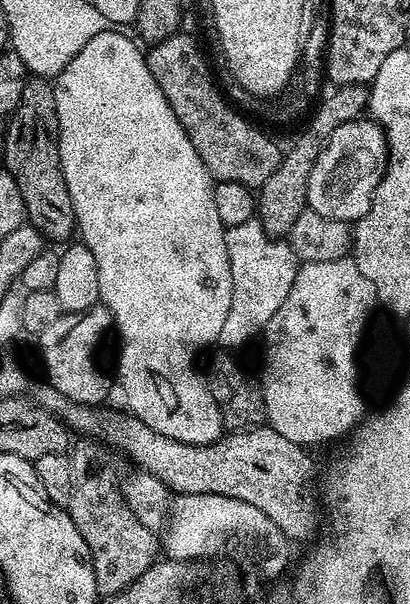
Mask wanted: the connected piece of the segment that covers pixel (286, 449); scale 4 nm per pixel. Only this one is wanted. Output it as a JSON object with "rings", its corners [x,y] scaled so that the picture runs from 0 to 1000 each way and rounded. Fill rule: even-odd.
{"rings":[[[122,639],[100,641],[98,649],[85,649],[88,666],[134,687],[159,707],[183,719],[188,714],[195,724],[222,724],[280,743],[315,762],[322,758],[339,778],[385,790],[420,816],[522,816],[571,823],[580,829],[600,829],[600,836],[620,836],[620,843],[639,843],[639,849],[678,869],[705,896],[773,891],[771,877],[778,873],[783,877],[785,853],[780,859],[771,848],[771,813],[761,808],[771,780],[761,775],[761,760],[744,742],[688,724],[688,717],[666,707],[627,704],[576,710],[505,737],[454,737],[444,730],[395,724],[395,717],[376,717],[366,704],[337,697],[337,690],[310,679],[244,680],[254,677],[171,664]]]}

